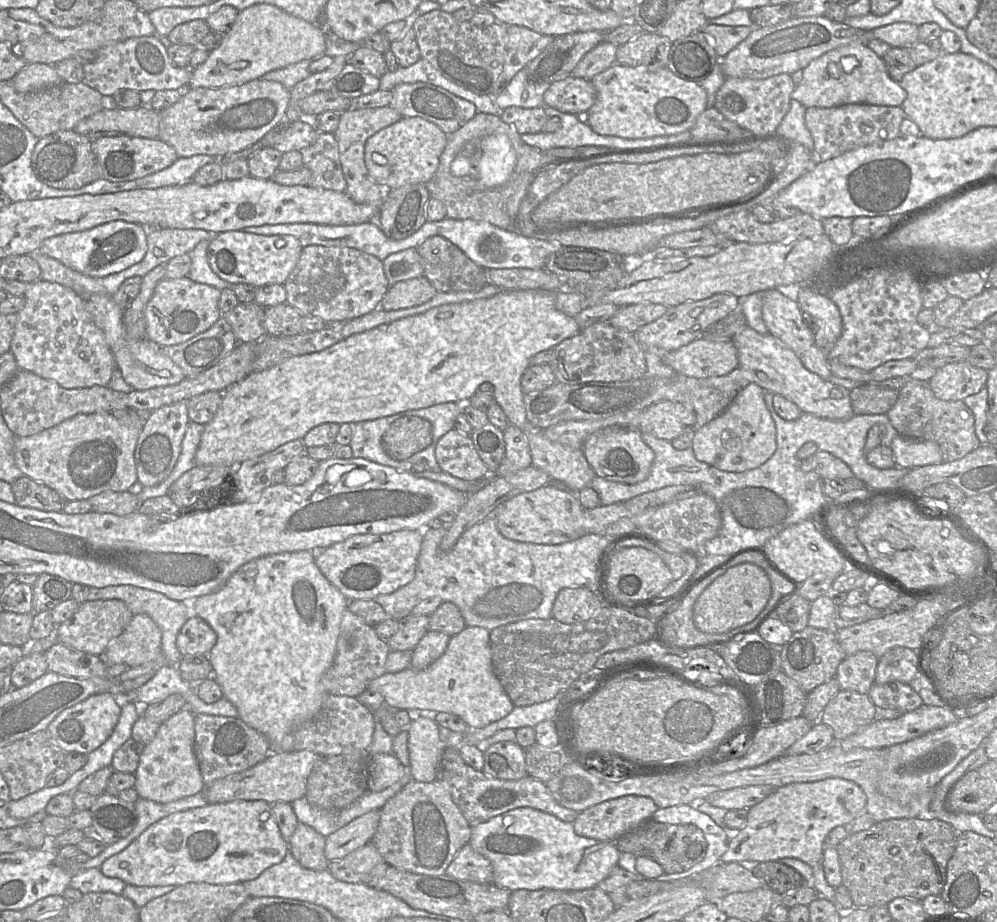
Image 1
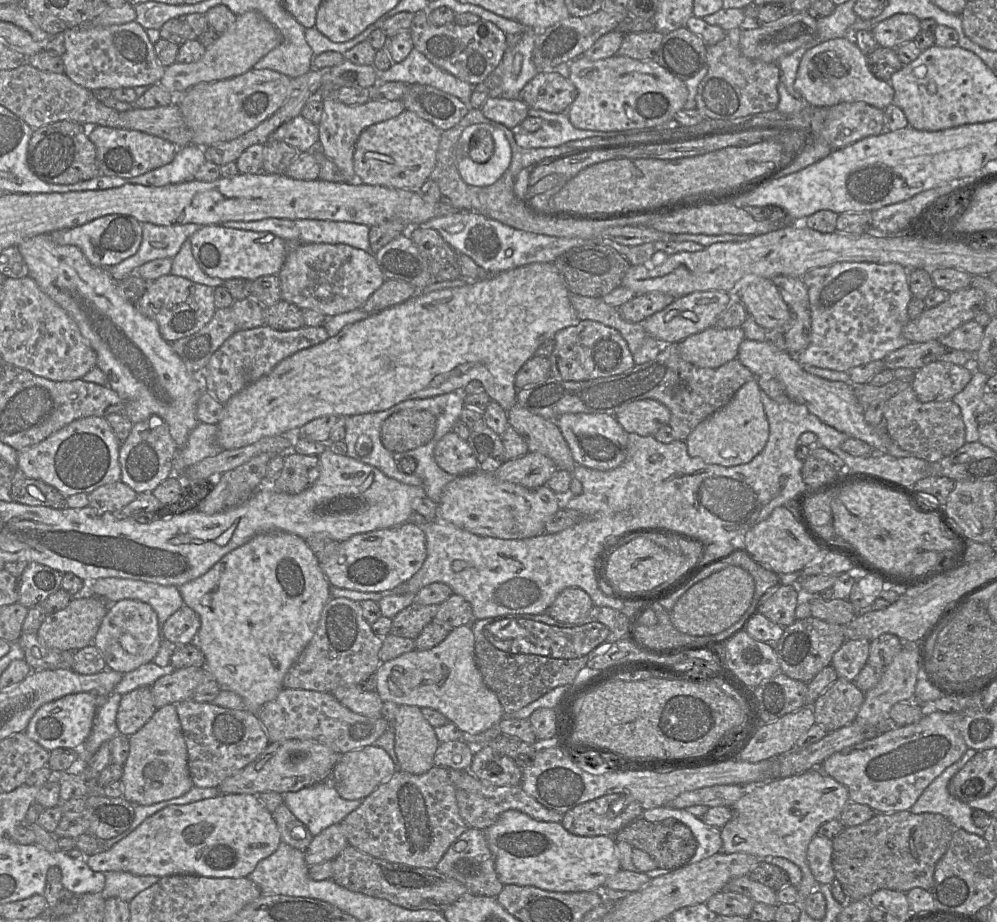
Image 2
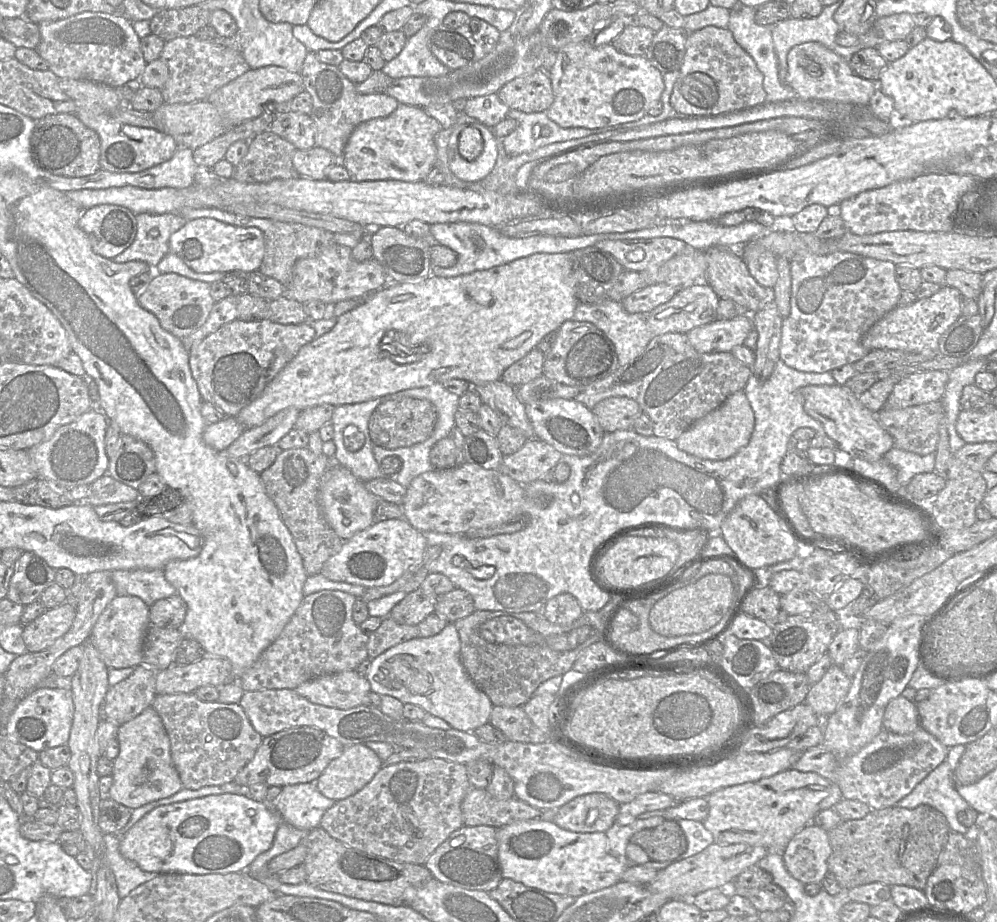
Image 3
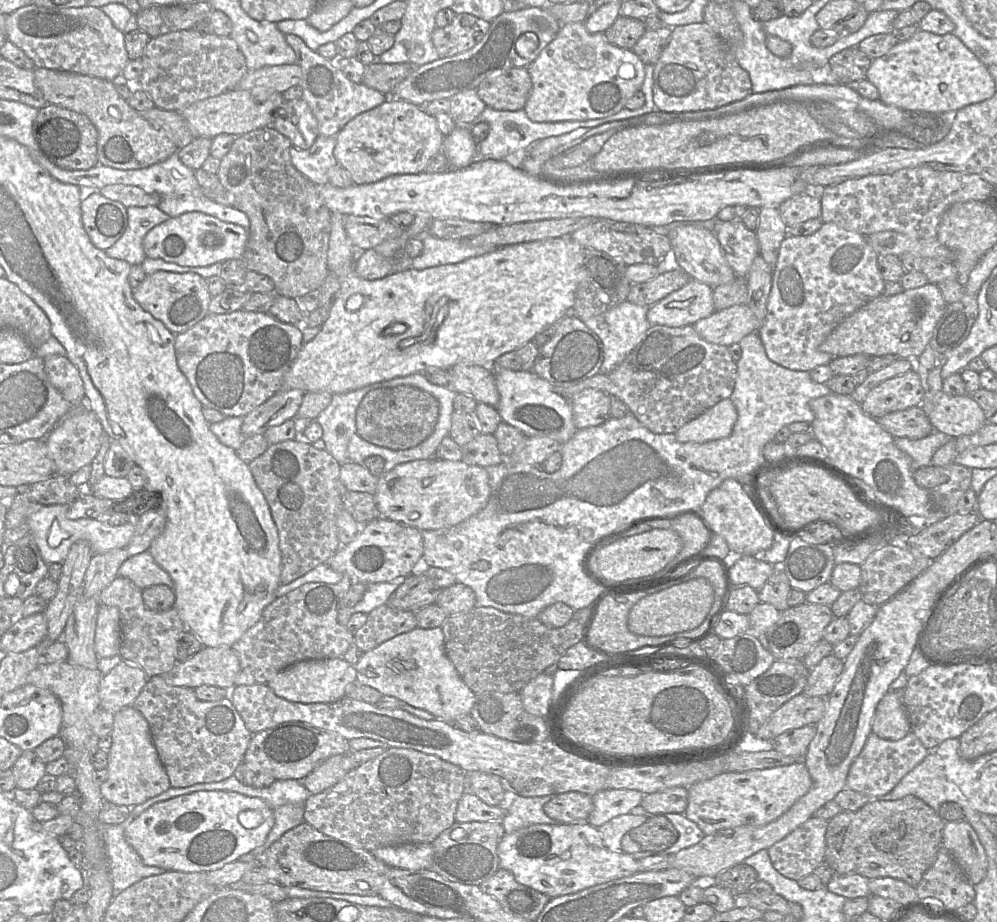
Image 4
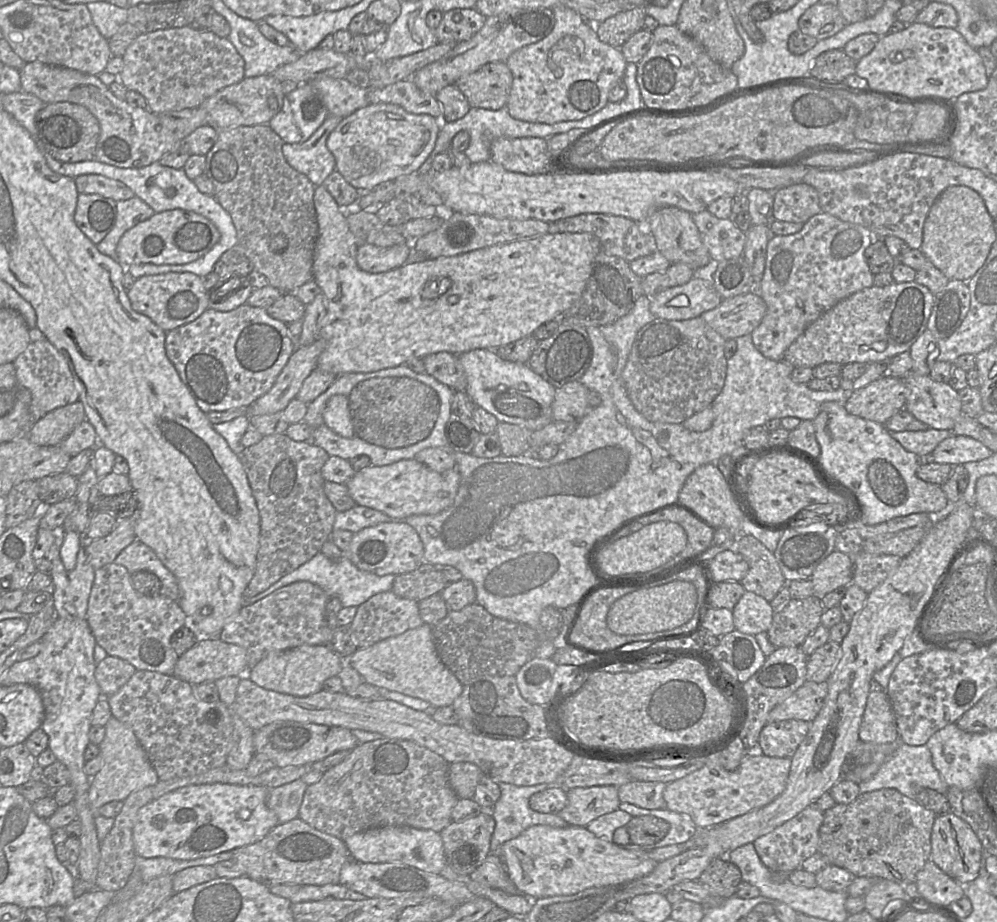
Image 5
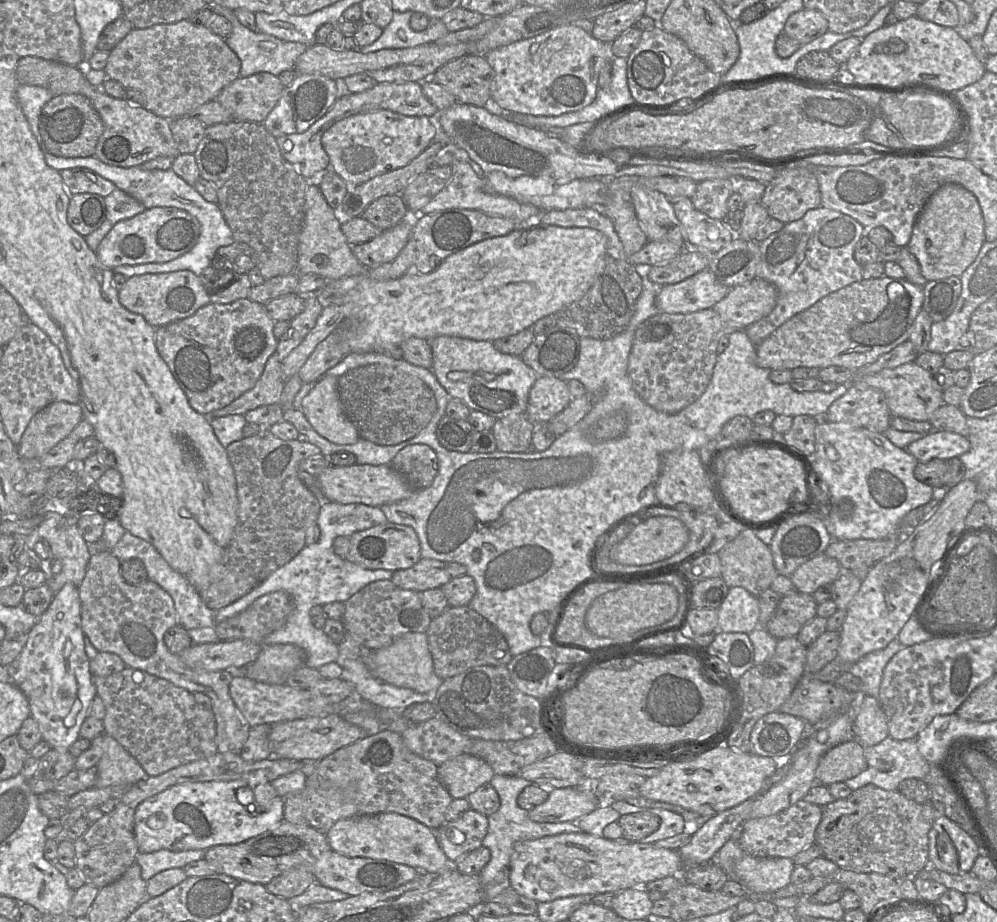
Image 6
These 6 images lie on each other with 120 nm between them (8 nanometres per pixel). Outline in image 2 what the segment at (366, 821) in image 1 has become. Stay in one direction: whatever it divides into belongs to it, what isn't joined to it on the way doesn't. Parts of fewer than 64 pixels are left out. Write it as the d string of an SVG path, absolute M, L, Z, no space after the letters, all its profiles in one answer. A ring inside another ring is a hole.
M340 823L333 824L313 837L304 859L308 866L333 861L349 845Z

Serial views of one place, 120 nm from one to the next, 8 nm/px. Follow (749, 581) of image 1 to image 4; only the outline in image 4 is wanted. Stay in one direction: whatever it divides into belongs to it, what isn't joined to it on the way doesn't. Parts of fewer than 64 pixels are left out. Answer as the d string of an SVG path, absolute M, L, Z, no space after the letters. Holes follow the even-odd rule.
M704 578L689 580L657 593L645 596L636 602L627 618L628 630L638 636L670 636L698 628L709 615L714 601L714 589Z

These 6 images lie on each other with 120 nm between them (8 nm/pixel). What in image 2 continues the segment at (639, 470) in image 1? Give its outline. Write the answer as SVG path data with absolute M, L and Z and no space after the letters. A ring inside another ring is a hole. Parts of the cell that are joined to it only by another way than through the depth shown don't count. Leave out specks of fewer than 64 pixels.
M565 414L555 420L577 464L590 469L609 471L620 466L626 458L628 433L615 417L607 414Z

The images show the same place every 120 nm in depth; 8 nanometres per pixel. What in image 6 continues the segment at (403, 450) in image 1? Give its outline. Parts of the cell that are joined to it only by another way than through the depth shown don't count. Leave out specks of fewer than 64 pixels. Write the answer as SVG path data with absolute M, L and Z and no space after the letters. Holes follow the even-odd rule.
M384 364L352 368L337 378L337 385L344 413L356 427L359 437L378 445L396 445L415 437L427 426L437 409L434 392L422 379Z

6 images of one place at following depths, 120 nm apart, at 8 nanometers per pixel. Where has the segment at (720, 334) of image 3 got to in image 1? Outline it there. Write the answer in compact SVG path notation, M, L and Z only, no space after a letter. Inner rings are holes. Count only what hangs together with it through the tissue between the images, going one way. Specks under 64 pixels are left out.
M698 338L675 351L663 353L662 357L674 372L693 378L725 376L739 366L732 339L709 341Z

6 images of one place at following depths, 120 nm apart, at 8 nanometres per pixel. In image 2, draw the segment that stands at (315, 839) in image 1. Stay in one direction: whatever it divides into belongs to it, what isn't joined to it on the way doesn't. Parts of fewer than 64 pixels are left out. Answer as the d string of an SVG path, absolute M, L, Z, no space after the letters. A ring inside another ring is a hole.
M282 803L273 813L281 840L290 846L305 852L313 840L313 835L306 825L299 821L288 809L285 803Z

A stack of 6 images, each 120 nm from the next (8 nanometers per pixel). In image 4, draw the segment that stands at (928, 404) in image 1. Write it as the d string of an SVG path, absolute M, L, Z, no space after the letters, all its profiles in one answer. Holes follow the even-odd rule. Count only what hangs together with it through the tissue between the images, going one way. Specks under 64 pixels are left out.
M921 406L892 412L877 420L883 429L893 437L921 439L934 430Z

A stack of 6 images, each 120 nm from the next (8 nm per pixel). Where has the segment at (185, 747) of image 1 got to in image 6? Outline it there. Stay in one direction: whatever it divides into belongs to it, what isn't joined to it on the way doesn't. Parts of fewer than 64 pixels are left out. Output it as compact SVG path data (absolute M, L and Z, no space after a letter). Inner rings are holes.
M105 734L104 754L97 765L94 787L131 787L147 777L138 761L116 739Z

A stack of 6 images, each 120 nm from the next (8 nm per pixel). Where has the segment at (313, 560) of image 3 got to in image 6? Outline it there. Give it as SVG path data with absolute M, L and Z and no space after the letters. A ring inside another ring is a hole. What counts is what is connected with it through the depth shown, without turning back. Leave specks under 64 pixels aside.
M262 429L256 435L230 443L225 449L236 480L237 525L225 550L221 573L207 588L198 590L205 605L215 611L245 596L270 574L292 560L307 545L306 530L310 525L317 524L322 506L298 477L301 461L322 455L318 446L300 439L282 440L274 436L269 429Z

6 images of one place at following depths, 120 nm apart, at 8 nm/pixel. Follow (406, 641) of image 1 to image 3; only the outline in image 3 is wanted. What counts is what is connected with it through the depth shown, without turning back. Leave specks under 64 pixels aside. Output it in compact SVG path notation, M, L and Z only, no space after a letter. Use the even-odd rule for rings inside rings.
M419 588L406 594L391 610L389 617L399 624L417 626L434 612L437 597Z

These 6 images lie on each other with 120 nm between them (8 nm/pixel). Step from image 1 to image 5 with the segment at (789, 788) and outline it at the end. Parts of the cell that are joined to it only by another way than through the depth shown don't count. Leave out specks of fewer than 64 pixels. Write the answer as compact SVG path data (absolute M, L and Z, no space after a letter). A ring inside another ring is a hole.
M757 745L756 750L747 750L735 770L727 770L720 765L705 765L681 779L667 783L663 792L666 808L686 815L697 828L708 828L771 803L784 791L790 767L789 757L767 756L759 751Z

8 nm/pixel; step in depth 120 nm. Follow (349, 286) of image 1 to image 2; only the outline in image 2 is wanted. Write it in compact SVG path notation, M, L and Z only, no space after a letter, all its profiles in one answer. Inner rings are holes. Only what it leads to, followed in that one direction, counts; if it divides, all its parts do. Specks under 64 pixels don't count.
M310 243L290 249L278 277L282 299L301 310L315 310L327 318L360 309L386 280L375 254L346 244Z

